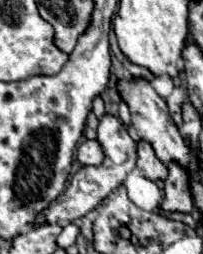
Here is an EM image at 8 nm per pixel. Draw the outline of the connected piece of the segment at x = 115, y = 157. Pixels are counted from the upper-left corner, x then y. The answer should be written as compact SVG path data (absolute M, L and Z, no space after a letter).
M103 115L99 119L99 127L97 127L97 141L103 149L103 163L97 167L81 167L69 181L67 189L47 207L43 209L37 217L35 217L35 225L41 223L71 223L83 215L87 215L91 209L95 209L99 203L105 201L105 197L115 191L127 177L127 173L135 167L137 161L137 145L135 141L129 137L129 133L125 131L125 127L121 125L119 117L115 115Z

